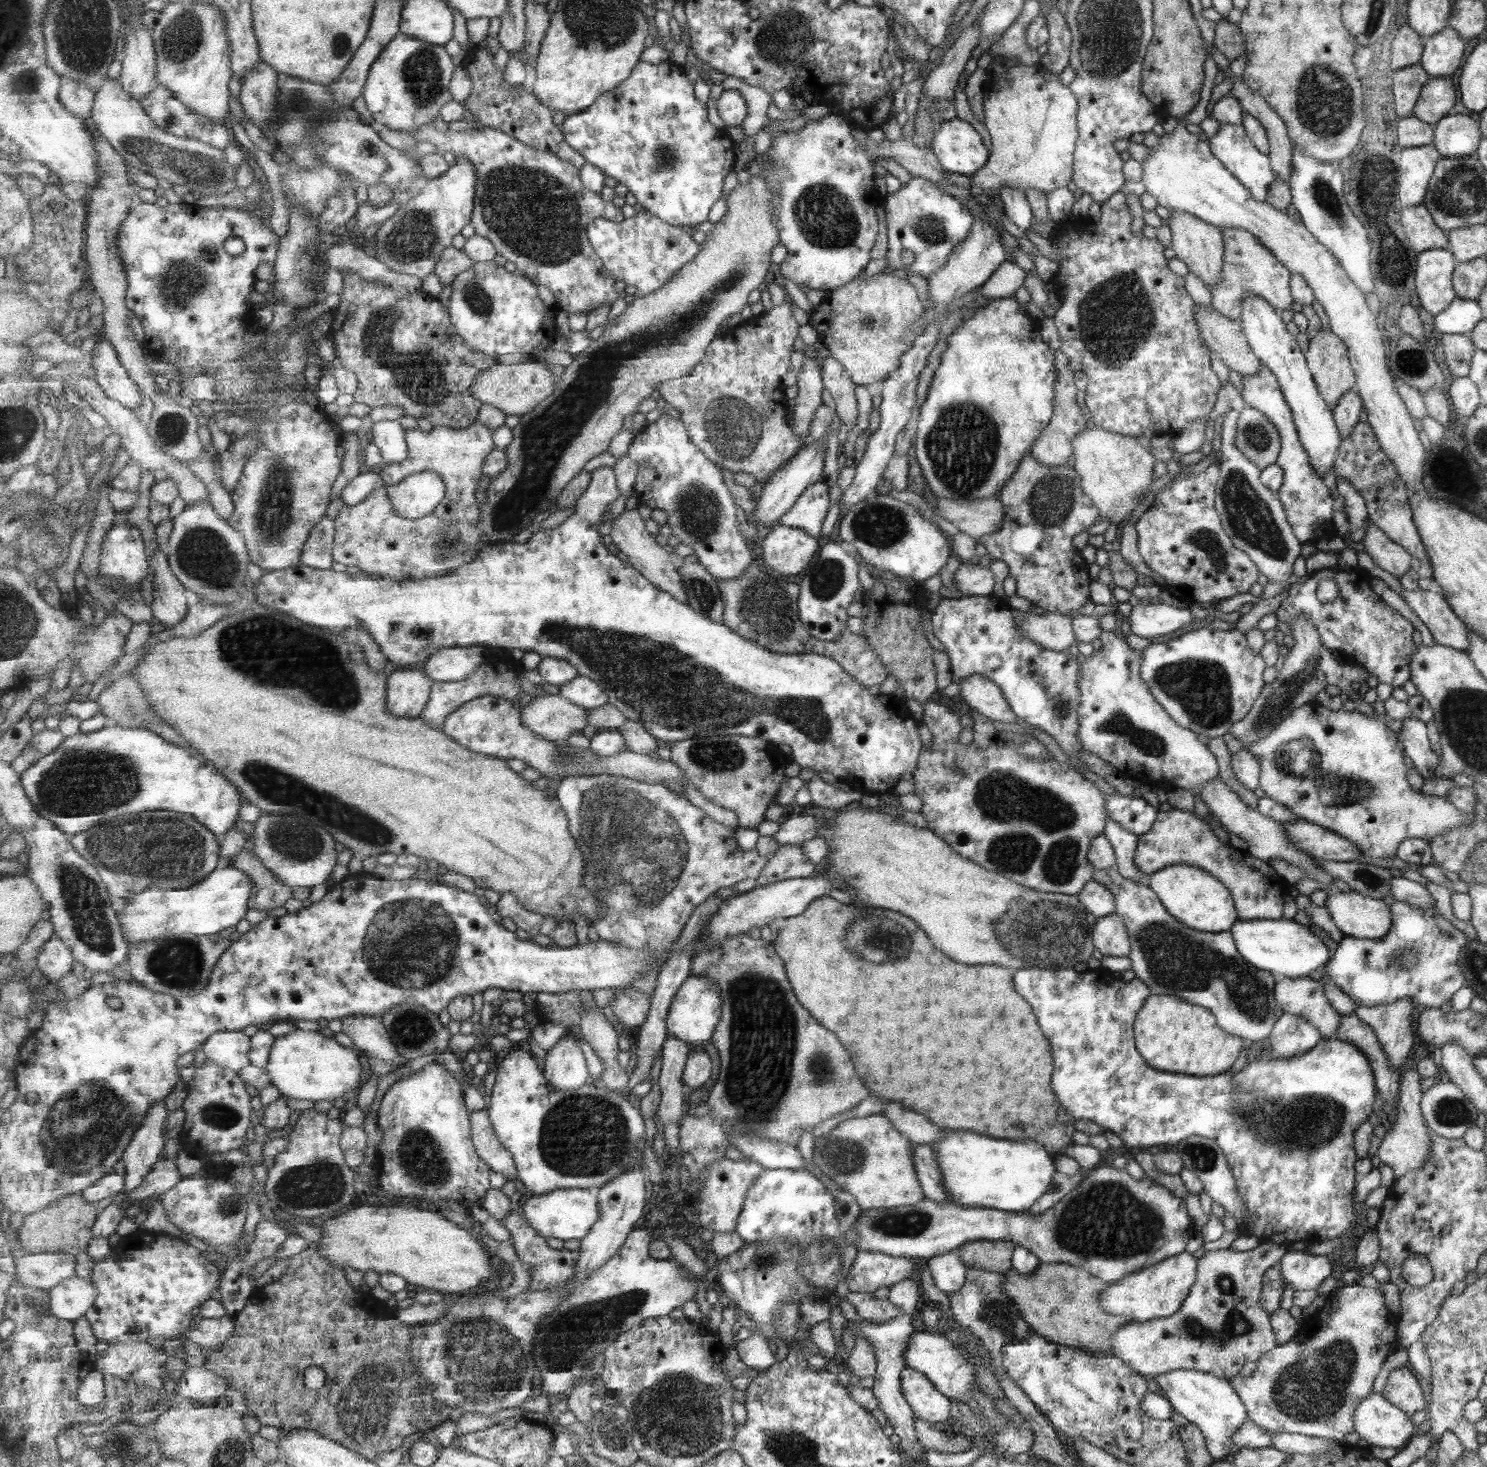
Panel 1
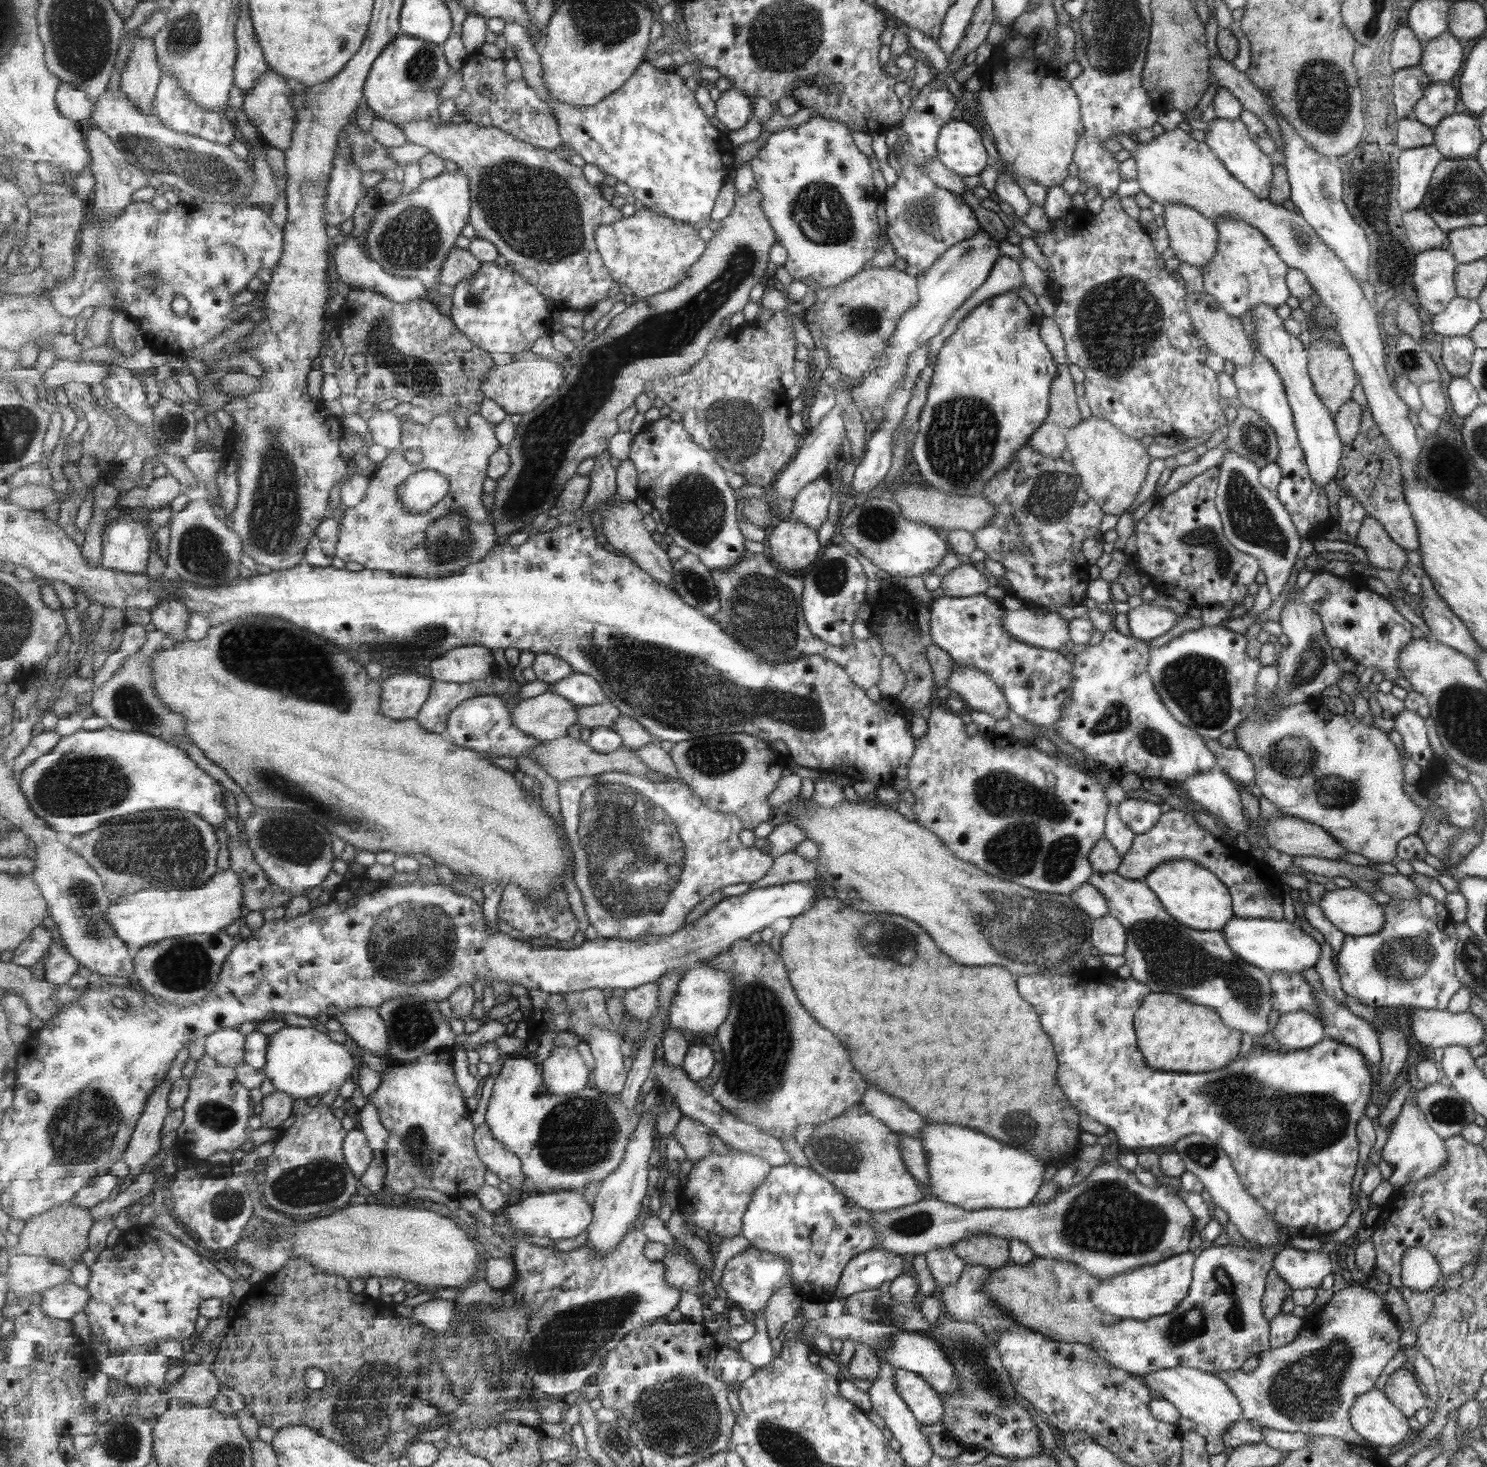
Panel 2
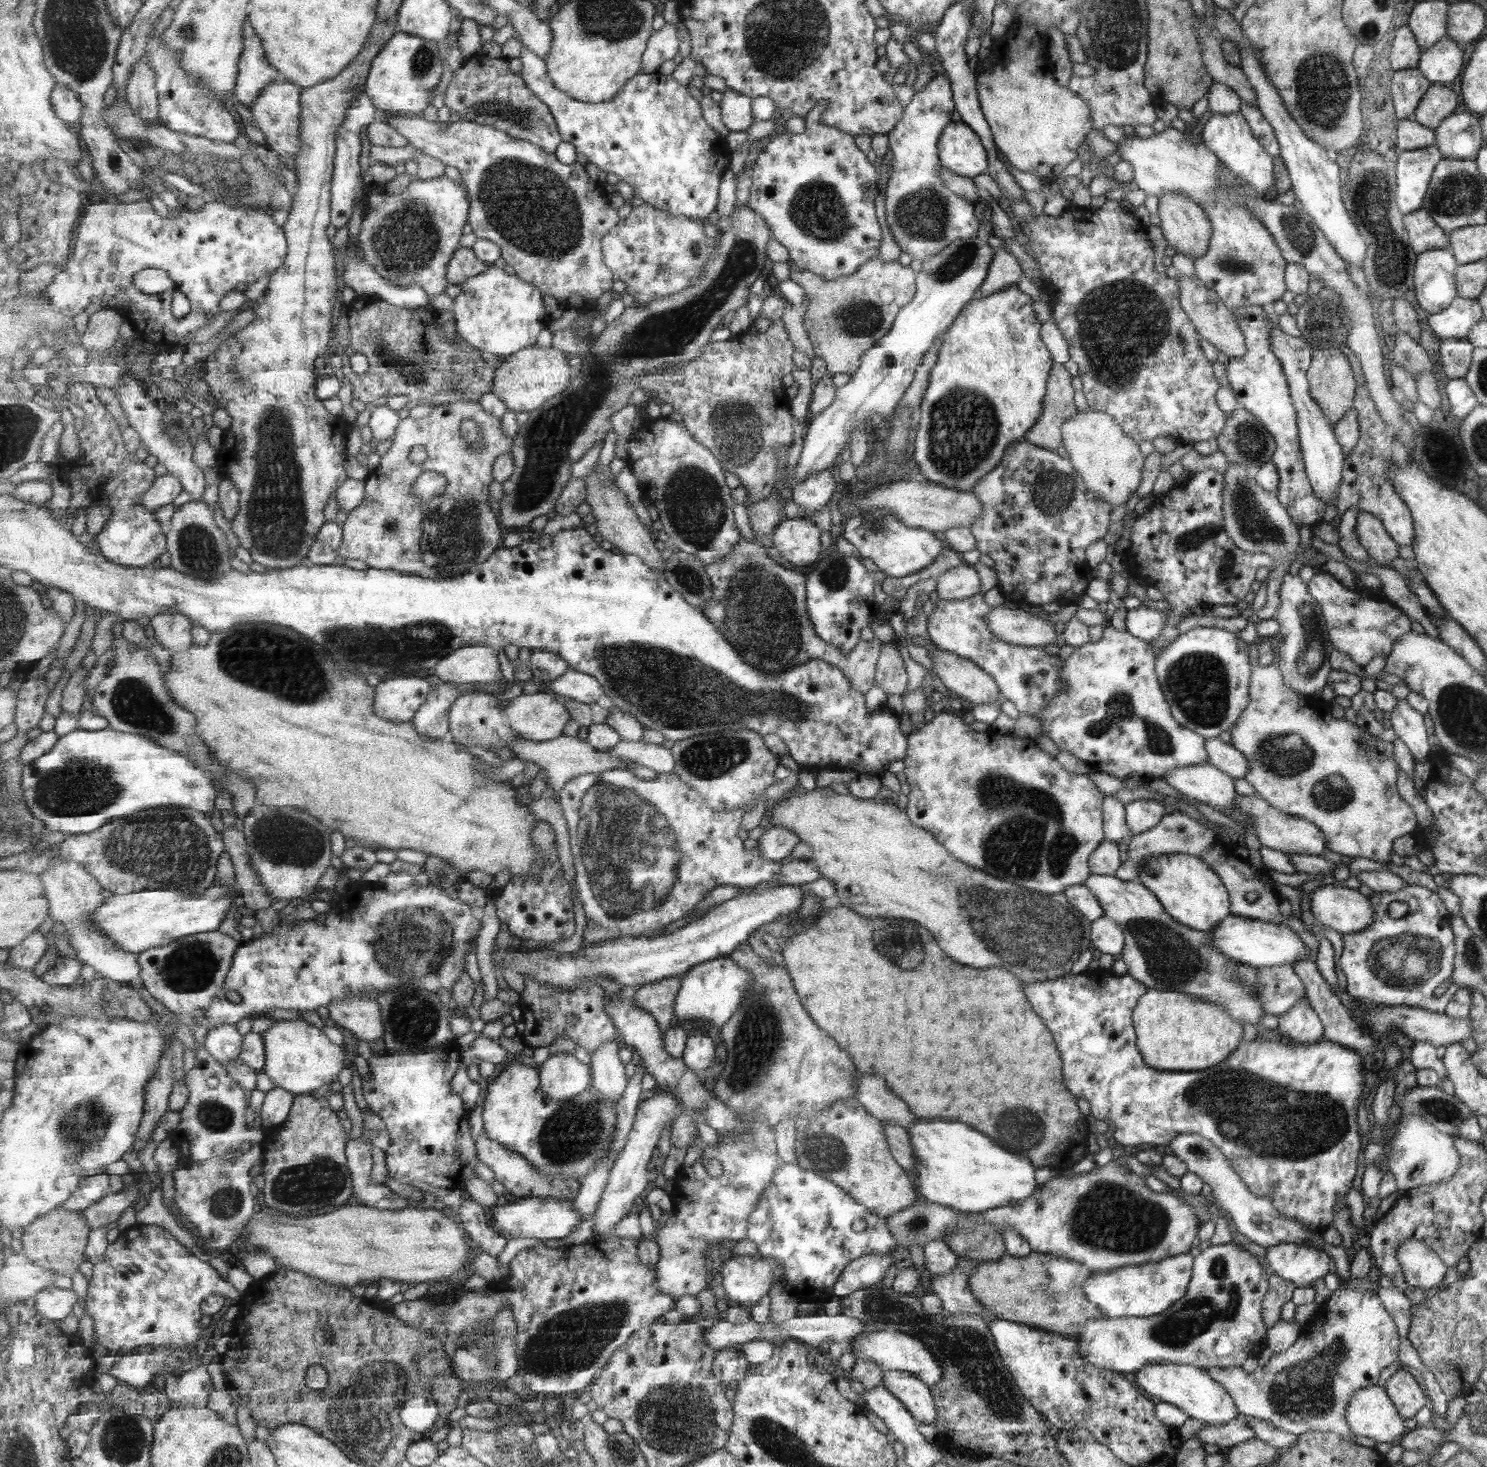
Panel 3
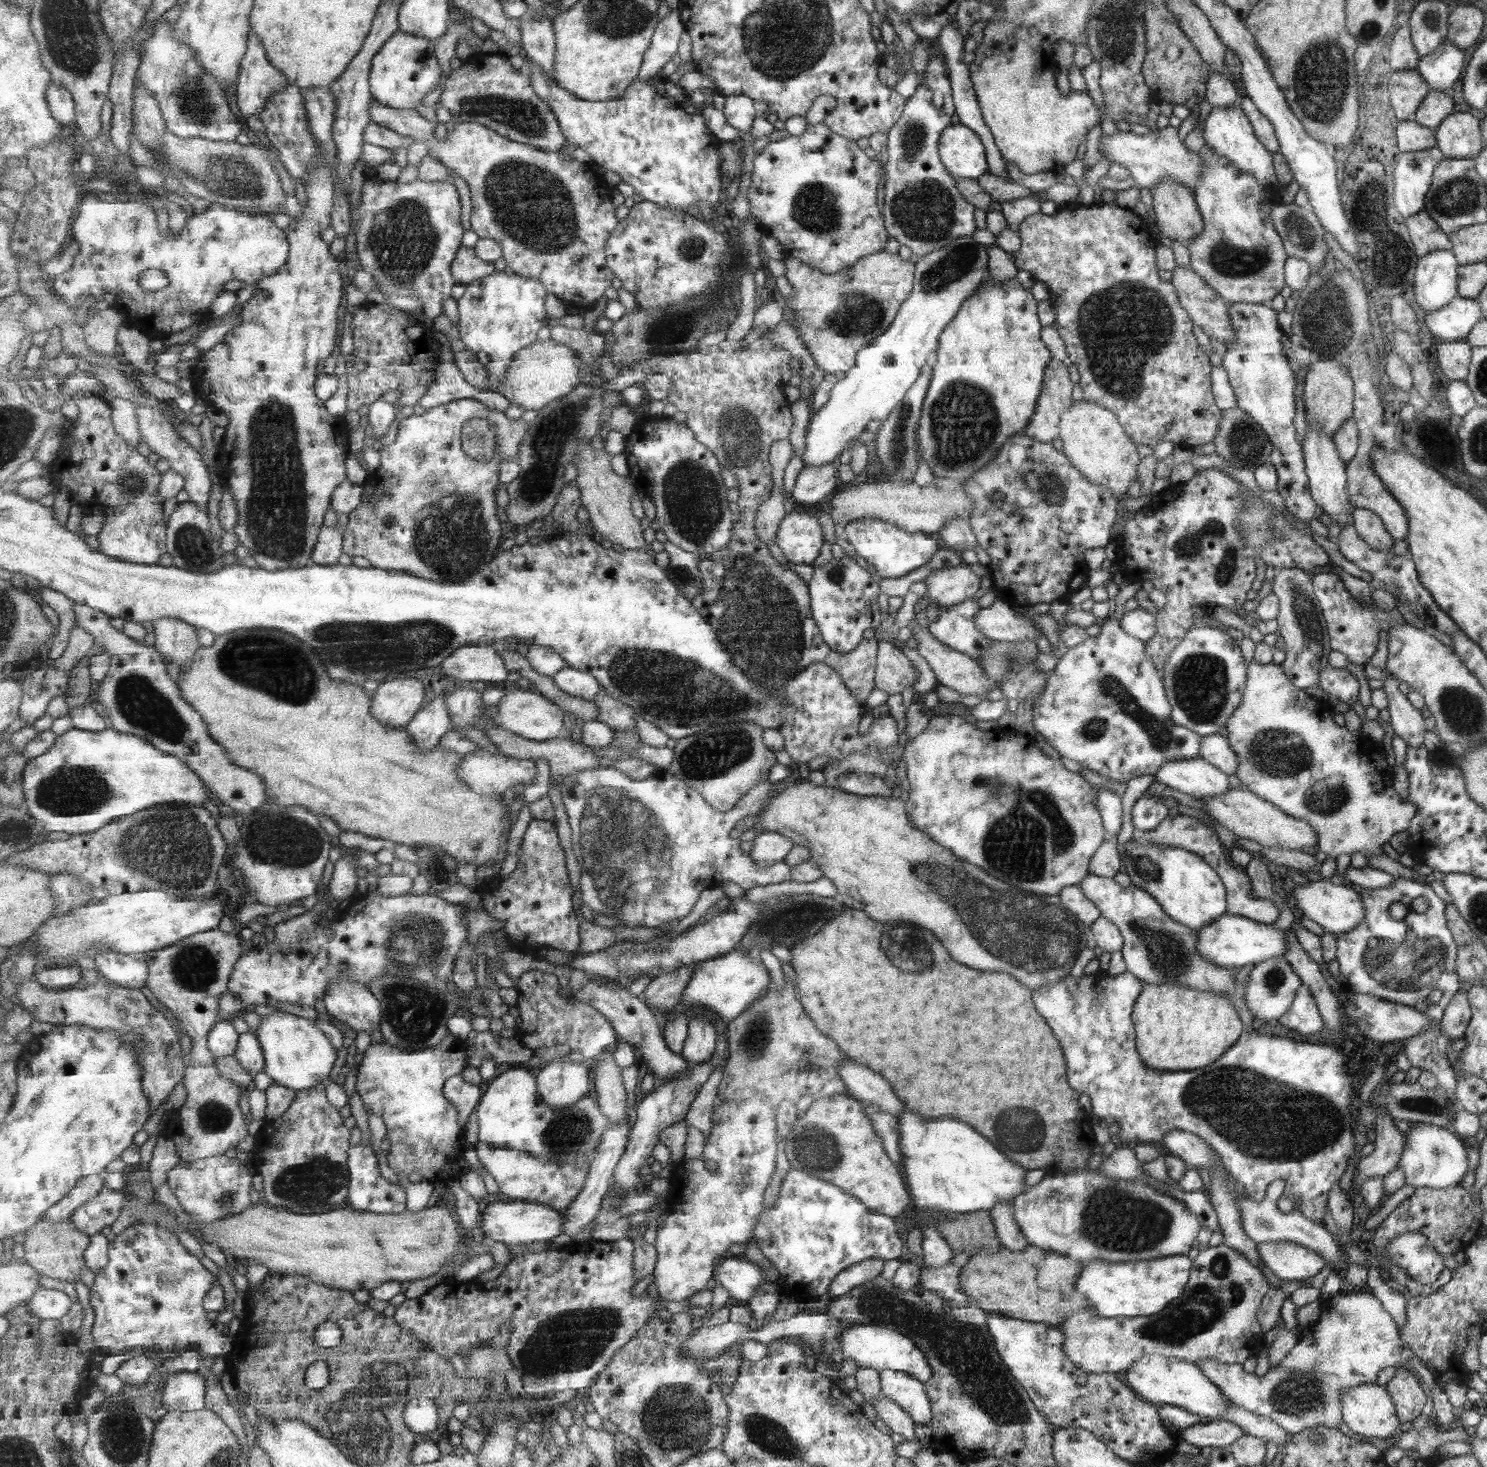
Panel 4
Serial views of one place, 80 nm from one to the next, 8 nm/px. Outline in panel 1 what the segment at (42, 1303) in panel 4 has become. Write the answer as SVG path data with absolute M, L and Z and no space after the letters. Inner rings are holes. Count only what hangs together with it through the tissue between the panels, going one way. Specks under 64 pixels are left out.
M72 1277L50 1291L50 1312L71 1323L95 1304L97 1289L92 1280Z

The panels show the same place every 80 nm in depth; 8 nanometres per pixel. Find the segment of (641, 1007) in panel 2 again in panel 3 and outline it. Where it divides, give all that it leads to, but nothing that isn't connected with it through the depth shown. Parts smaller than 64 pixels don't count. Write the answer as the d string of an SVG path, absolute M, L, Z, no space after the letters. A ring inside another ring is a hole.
M678 975L677 977L644 984L636 991L632 999L658 1020L663 1034L668 1031L671 1026L671 1018L673 1018L673 1014L676 1014L676 1000L684 977L685 975Z

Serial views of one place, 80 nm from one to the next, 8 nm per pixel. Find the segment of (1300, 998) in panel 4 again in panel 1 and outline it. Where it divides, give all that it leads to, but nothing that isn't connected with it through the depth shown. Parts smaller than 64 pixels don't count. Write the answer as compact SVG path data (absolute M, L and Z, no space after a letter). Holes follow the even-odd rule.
M1283 1013L1273 1024L1269 1034L1271 1058L1299 1056L1313 1048L1322 1036L1316 1028L1300 1016Z

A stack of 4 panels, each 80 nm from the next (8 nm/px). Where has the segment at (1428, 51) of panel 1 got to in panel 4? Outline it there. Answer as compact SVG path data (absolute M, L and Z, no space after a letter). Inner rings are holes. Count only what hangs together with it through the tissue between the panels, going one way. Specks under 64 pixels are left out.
M1450 42L1440 44L1435 51L1418 58L1415 68L1419 76L1429 85L1429 90L1447 90L1451 88L1463 68L1465 54Z

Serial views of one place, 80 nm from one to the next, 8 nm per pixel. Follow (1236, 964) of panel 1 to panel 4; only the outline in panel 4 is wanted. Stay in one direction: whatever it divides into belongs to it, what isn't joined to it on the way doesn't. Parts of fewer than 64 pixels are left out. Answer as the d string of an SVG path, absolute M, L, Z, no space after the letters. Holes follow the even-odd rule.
M1088 874L1078 884L1086 897L1099 909L1101 916L1117 927L1122 937L1120 948L1126 971L1134 974L1142 983L1175 983L1200 991L1213 991L1233 996L1235 970L1225 970L1205 960L1197 949L1197 932L1171 920L1161 905L1143 889L1130 883L1125 888L1112 878Z

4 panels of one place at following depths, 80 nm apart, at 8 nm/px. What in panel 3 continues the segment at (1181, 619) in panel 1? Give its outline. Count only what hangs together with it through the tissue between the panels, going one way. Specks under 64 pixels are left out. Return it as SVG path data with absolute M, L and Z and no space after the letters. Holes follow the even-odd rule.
M1145 606L1129 609L1124 620L1125 631L1139 640L1153 642L1160 633L1165 612L1151 610Z

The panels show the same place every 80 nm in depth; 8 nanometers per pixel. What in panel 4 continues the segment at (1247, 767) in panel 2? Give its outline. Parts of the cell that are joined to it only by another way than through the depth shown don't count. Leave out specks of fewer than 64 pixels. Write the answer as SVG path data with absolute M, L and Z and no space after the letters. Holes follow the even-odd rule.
M1218 733L1201 738L1198 756L1222 770L1227 776L1234 774L1238 766L1237 756L1230 743Z

